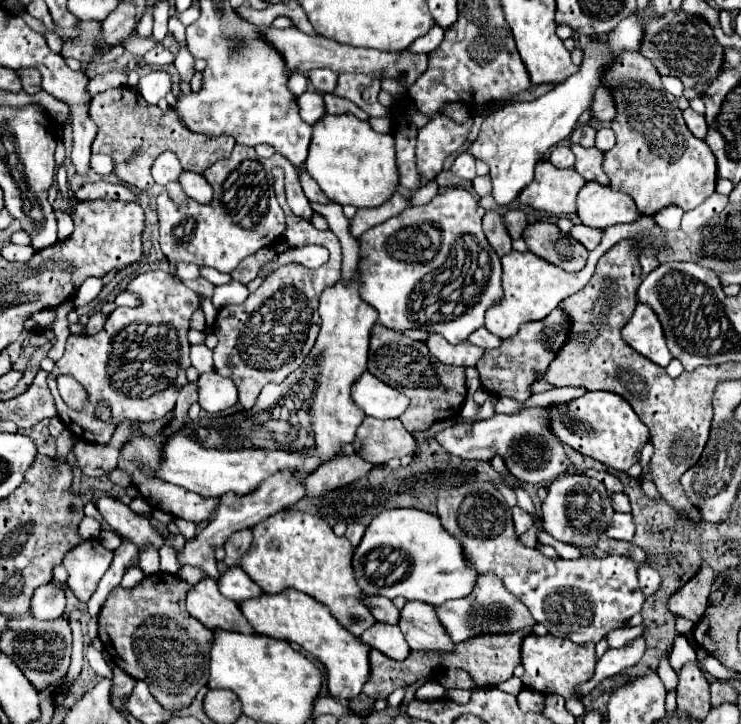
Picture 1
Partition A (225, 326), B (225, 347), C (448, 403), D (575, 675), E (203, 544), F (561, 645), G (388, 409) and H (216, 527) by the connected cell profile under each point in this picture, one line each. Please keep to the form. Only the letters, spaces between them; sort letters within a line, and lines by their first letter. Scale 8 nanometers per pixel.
A B
C
D F
E H
G

